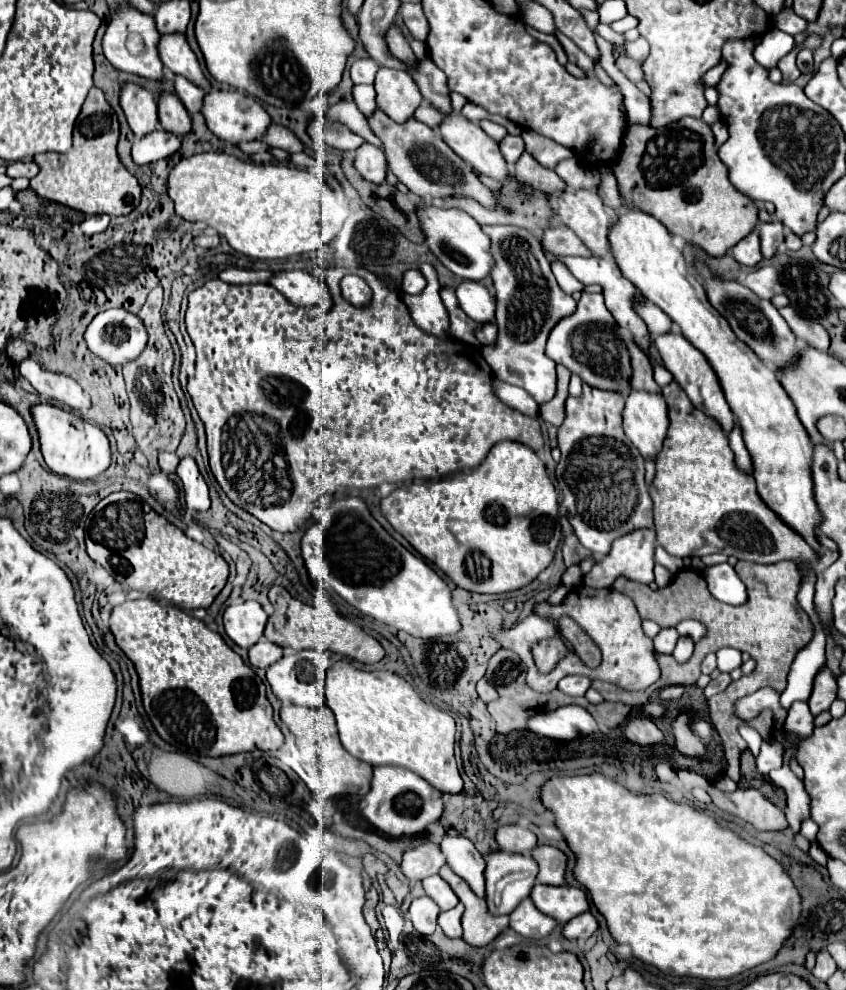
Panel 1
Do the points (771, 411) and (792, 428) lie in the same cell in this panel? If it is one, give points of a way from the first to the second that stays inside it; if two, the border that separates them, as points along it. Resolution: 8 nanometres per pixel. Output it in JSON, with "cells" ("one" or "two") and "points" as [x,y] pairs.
{"cells":"one","points":[[782,418]]}

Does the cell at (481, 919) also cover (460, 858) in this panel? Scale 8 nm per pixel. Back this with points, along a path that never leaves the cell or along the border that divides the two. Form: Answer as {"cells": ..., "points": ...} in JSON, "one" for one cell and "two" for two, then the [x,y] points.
{"cells":"two","points":[[447,865],[450,866],[450,869],[458,877],[461,877],[468,883],[474,895],[477,895],[479,898],[485,898]]}

